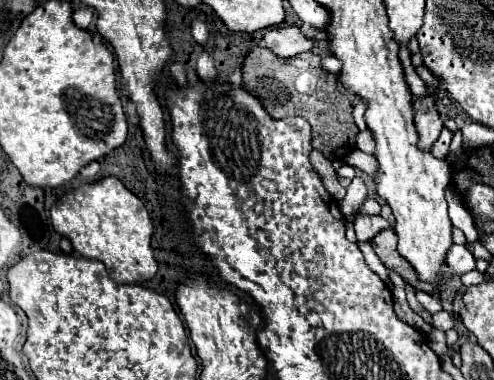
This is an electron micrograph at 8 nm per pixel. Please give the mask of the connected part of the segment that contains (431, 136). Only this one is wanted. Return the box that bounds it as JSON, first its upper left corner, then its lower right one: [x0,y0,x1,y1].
[414,90,442,152]

